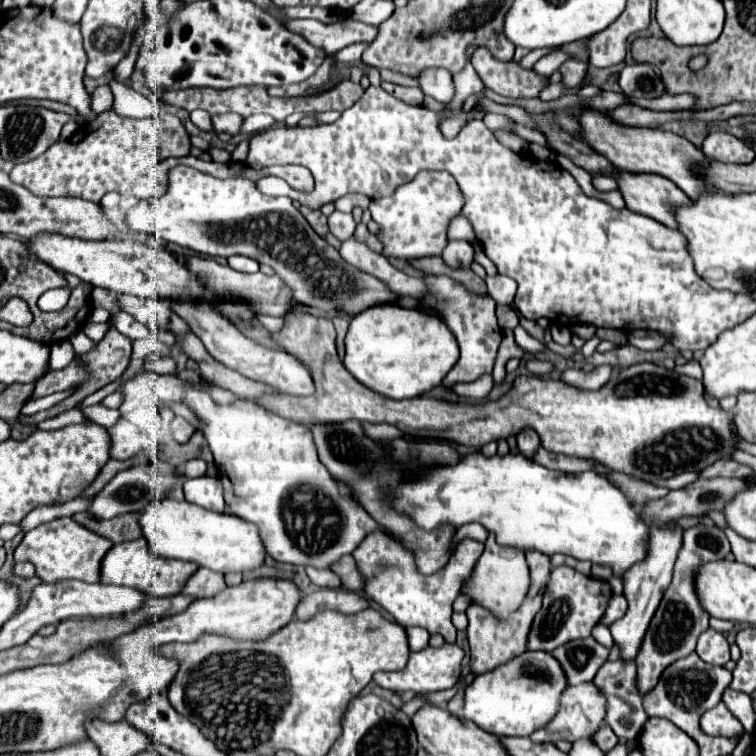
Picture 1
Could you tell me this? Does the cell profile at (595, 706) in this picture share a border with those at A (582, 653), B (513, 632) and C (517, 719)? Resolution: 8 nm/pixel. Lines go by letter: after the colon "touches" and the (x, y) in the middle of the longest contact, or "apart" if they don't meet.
A: touches (580, 683)
B: apart
C: touches (554, 715)

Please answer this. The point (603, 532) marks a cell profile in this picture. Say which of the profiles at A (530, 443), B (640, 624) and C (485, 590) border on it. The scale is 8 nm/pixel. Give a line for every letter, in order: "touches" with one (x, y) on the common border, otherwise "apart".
A: touches (525, 456)
B: touches (634, 563)
C: touches (505, 545)

